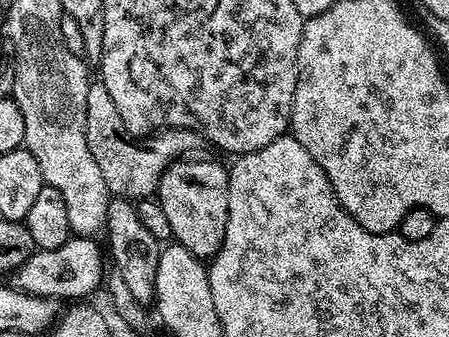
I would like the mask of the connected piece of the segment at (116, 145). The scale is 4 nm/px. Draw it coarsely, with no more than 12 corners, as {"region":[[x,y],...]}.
{"region":[[101,81],[85,137],[108,192],[152,198],[167,167],[202,152],[184,127],[131,135]]}

